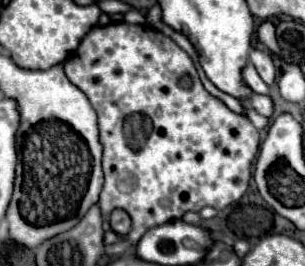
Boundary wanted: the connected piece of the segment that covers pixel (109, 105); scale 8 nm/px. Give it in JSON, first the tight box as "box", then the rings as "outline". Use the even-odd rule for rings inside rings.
{"box":[63,22,259,242],"outline":[[[115,22],[115,24],[107,24],[107,26],[95,26],[87,32],[87,36],[81,40],[79,48],[69,56],[69,60],[63,64],[63,70],[69,78],[71,84],[75,84],[91,102],[91,106],[95,108],[97,112],[97,118],[99,118],[99,140],[101,140],[101,146],[103,146],[103,174],[105,174],[105,186],[101,190],[101,198],[99,198],[99,206],[101,206],[101,212],[107,216],[111,210],[115,208],[121,208],[125,212],[129,212],[131,220],[133,220],[133,228],[129,232],[129,240],[135,242],[153,226],[159,226],[159,224],[165,224],[165,222],[171,222],[171,220],[179,220],[185,212],[193,210],[193,212],[199,212],[201,208],[205,206],[213,206],[217,210],[223,210],[225,206],[237,202],[245,192],[247,192],[247,186],[249,186],[249,178],[251,178],[251,164],[257,156],[257,150],[259,150],[259,132],[257,128],[251,124],[251,120],[243,114],[235,114],[231,112],[223,102],[219,102],[217,98],[213,98],[201,84],[199,80],[199,74],[197,74],[197,68],[193,64],[193,60],[189,58],[189,54],[185,50],[181,50],[169,36],[165,36],[163,32],[159,30],[153,30],[153,26],[139,26],[139,24],[127,24],[127,22]],[[183,76],[189,76],[191,78],[191,88],[181,88],[179,86],[179,80]],[[131,114],[143,114],[143,116],[149,116],[151,118],[151,124],[153,124],[153,130],[151,134],[145,138],[145,142],[133,150],[127,142],[127,136],[123,132],[123,124],[125,124],[125,118],[131,116]]]}

